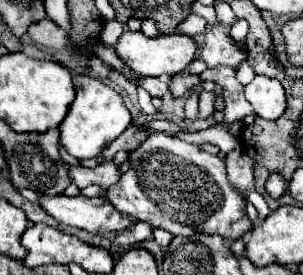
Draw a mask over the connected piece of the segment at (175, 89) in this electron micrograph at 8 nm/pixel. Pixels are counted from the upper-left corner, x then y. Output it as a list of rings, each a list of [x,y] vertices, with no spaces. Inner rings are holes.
[[[177,74],[172,77],[169,84],[169,90],[174,97],[181,98],[185,95],[185,92],[188,92],[188,90],[192,88],[192,86],[199,85],[200,82],[201,79],[199,77],[195,77],[191,74],[186,76]],[[190,78],[194,80],[189,80]]]

